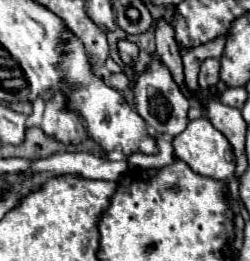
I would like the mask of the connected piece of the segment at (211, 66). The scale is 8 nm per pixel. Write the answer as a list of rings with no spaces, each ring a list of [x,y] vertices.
[[[206,59],[200,67],[198,75],[198,85],[202,91],[214,87],[220,81],[220,61],[218,59]]]

